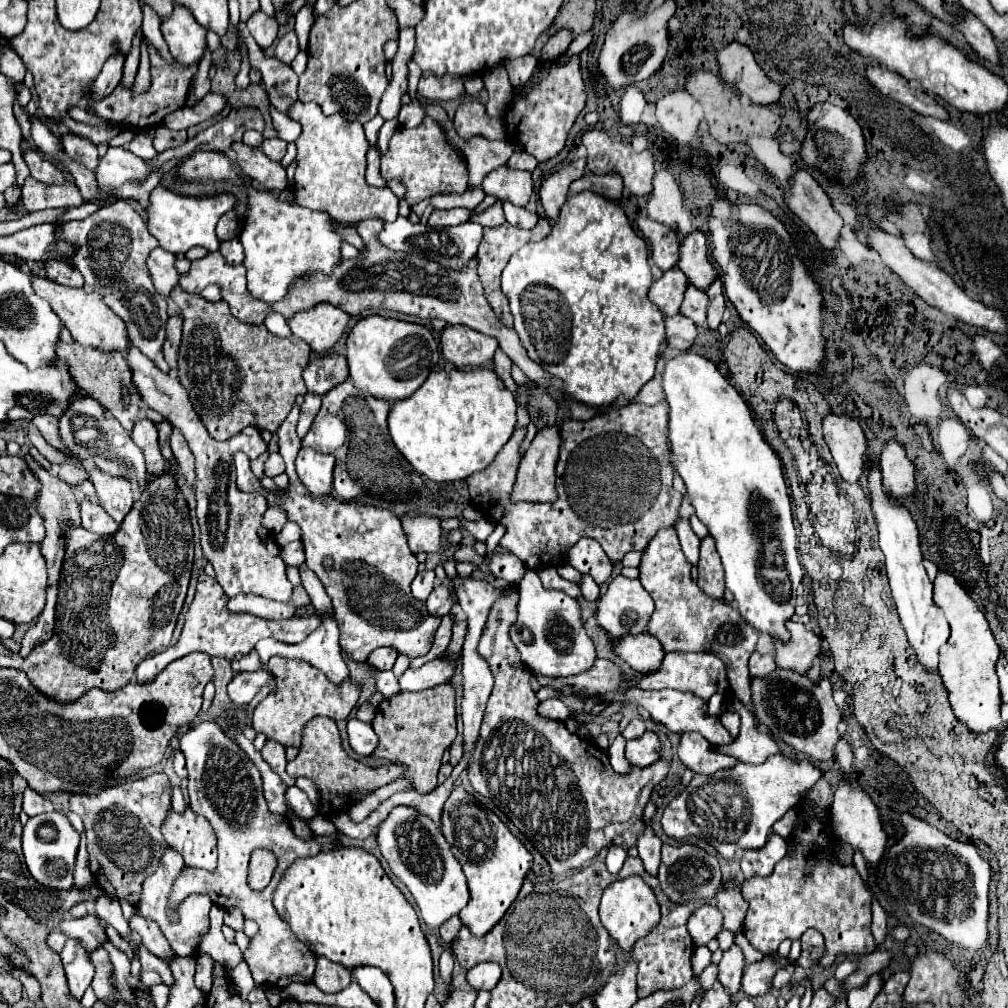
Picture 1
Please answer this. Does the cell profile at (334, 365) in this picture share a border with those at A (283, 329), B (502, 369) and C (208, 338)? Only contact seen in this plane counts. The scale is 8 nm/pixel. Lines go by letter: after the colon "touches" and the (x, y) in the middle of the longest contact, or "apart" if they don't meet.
A: apart
B: apart
C: touches (303, 378)

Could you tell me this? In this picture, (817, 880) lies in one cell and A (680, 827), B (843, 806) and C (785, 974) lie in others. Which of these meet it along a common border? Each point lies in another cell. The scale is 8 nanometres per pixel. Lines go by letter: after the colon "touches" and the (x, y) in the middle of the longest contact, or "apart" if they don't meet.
A: touches (808, 790)
B: touches (832, 834)
C: apart

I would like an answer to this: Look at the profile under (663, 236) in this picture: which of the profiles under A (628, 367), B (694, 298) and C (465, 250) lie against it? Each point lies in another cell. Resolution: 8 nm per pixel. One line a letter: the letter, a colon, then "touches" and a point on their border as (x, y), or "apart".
A: touches (648, 246)
B: apart
C: apart

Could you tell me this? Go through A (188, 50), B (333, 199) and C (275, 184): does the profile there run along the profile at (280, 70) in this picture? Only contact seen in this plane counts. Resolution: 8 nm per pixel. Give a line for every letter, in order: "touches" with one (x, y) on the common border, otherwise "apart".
A: apart
B: touches (291, 106)
C: apart

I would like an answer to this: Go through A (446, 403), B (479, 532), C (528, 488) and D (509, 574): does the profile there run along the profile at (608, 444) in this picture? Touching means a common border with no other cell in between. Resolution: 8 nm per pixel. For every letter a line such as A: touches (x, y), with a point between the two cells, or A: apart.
A: touches (496, 457)
B: touches (490, 519)
C: touches (555, 478)
D: touches (516, 556)

